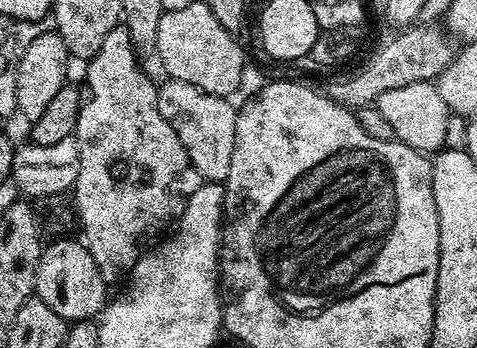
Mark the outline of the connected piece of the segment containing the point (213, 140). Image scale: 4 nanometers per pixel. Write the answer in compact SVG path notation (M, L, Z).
M165 80L165 85L161 84L158 89L158 111L162 111L162 119L166 119L172 125L172 129L178 135L178 139L182 139L185 146L185 155L192 160L192 166L198 171L198 175L208 183L222 183L230 175L230 155L234 155L234 123L236 122L237 106L231 105L233 102L226 97L215 97L206 91L202 91L198 87L194 87L190 83L182 83L181 81Z

